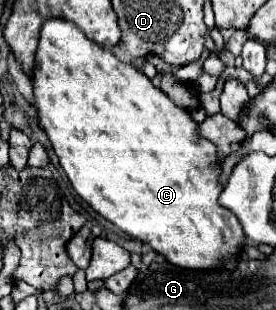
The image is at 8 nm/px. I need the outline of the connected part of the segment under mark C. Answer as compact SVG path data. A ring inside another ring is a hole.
M51 17L45 19L39 33L31 85L39 127L51 141L63 171L83 201L127 235L149 243L173 265L185 269L235 267L245 235L237 217L217 203L223 189L217 183L221 175L217 149L197 137L197 123L193 123L191 115L155 87L145 73L131 63L119 61L105 47L97 47L73 21Z

